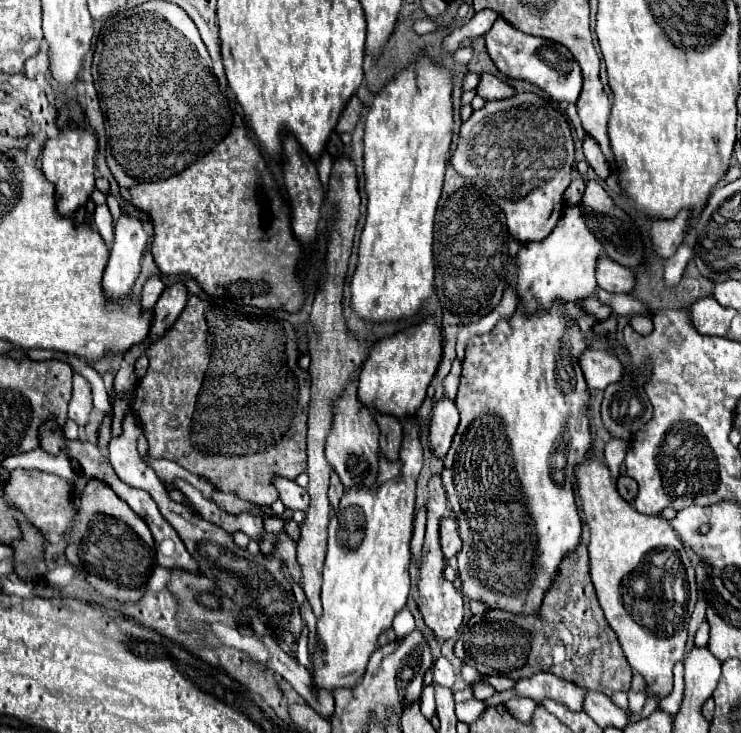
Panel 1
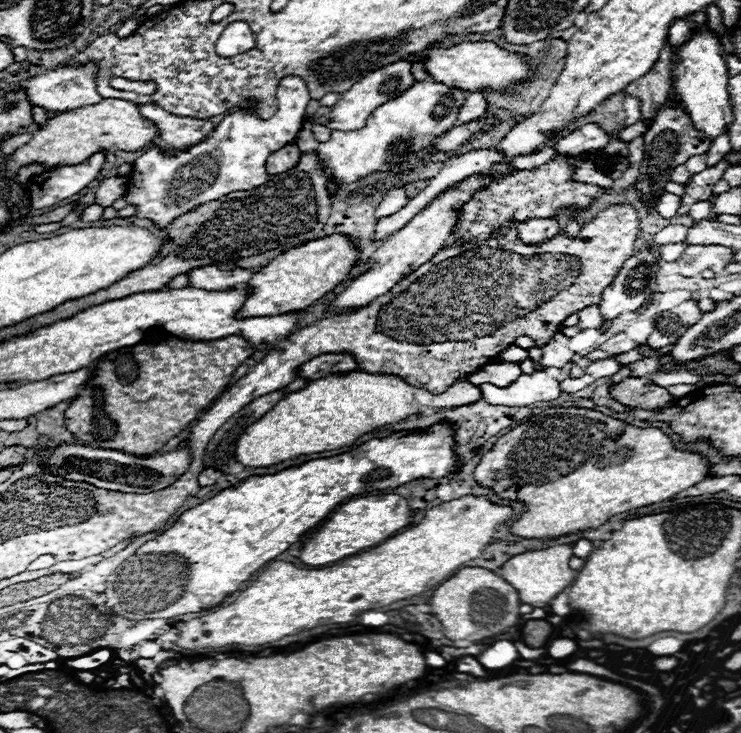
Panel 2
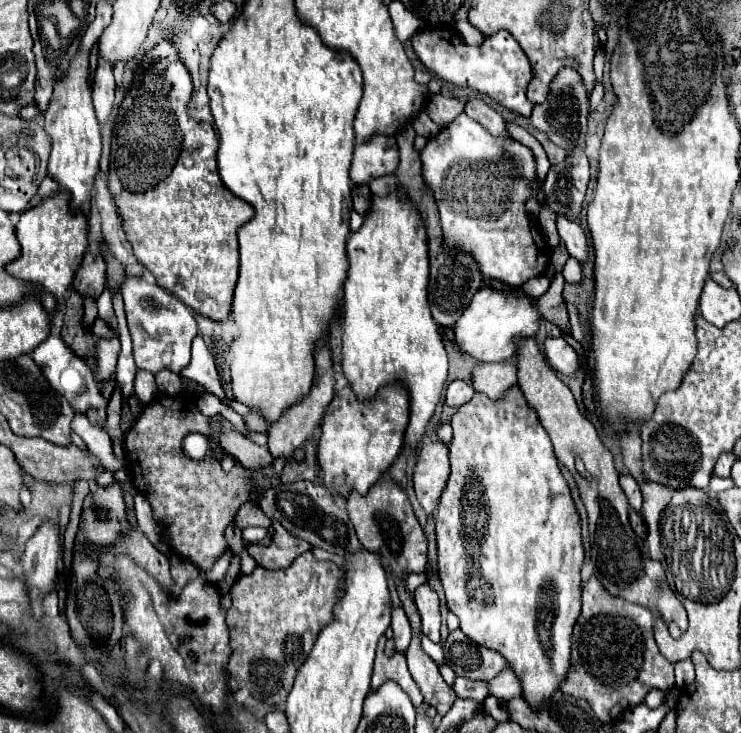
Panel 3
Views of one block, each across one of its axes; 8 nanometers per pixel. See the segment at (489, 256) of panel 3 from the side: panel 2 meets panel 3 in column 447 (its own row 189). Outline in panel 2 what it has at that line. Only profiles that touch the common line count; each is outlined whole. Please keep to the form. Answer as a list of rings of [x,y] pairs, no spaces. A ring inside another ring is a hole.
[[[308,104],[298,106],[298,120],[290,122],[266,122],[254,112],[254,108],[242,108],[240,112],[226,114],[208,138],[176,154],[164,152],[152,144],[134,162],[128,176],[130,188],[126,188],[124,198],[128,204],[138,206],[136,216],[148,218],[158,228],[164,228],[176,216],[202,202],[216,200],[236,190],[252,190],[264,184],[268,180],[266,158],[298,136],[296,130],[302,128],[306,106]]]

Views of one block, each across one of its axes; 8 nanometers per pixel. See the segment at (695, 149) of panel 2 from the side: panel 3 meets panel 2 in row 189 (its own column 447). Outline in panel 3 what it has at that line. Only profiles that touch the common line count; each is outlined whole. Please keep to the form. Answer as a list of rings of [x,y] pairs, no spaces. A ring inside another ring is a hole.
[[[460,630],[448,634],[444,642],[444,660],[456,676],[470,680],[492,680],[508,666],[498,652],[472,644]]]

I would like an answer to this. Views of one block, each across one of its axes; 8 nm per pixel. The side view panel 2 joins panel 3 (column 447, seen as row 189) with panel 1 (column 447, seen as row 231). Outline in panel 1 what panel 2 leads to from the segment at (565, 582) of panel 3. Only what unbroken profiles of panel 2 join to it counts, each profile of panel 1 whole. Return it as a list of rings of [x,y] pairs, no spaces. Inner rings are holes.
[[[570,304],[568,308],[554,306],[550,312],[538,312],[534,316],[524,316],[520,308],[516,308],[510,320],[498,322],[498,326],[490,334],[476,336],[466,346],[466,358],[462,360],[462,378],[460,378],[458,396],[456,396],[460,426],[454,436],[448,458],[444,458],[442,482],[448,494],[452,512],[456,514],[458,532],[462,538],[462,548],[456,554],[460,592],[470,600],[478,600],[486,604],[488,610],[506,610],[520,616],[538,614],[544,600],[544,592],[548,592],[548,588],[552,586],[552,580],[556,580],[556,568],[560,568],[560,560],[564,560],[564,556],[568,556],[568,552],[574,552],[580,544],[582,522],[580,522],[576,500],[574,500],[574,466],[586,456],[586,450],[590,446],[590,428],[588,428],[588,416],[586,416],[586,404],[588,404],[590,392],[586,388],[582,370],[578,366],[578,356],[586,350],[588,342],[592,340],[590,330],[594,322],[596,318],[584,314],[578,304]]]

